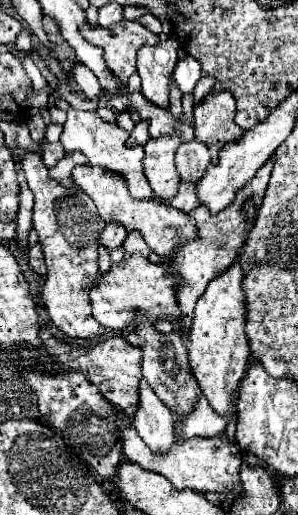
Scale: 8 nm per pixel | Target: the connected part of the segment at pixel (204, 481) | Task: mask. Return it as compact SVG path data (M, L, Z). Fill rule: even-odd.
M120 413L118 417L118 425L122 429L122 439L124 439L124 455L128 457L130 463L136 463L140 467L144 467L146 471L154 471L158 475L164 475L178 491L184 491L184 489L194 489L194 491L200 491L200 493L210 493L210 491L216 491L216 493L234 493L236 497L240 497L242 493L242 485L240 485L240 465L242 465L242 459L244 463L248 465L260 465L264 467L264 463L260 459L256 459L252 453L244 451L238 447L236 441L230 441L226 433L220 433L220 435L214 435L214 437L194 437L190 441L176 441L170 449L170 453L162 455L162 453L152 453L144 441L138 437L136 429L130 429L128 425L130 421L126 419L124 413Z

